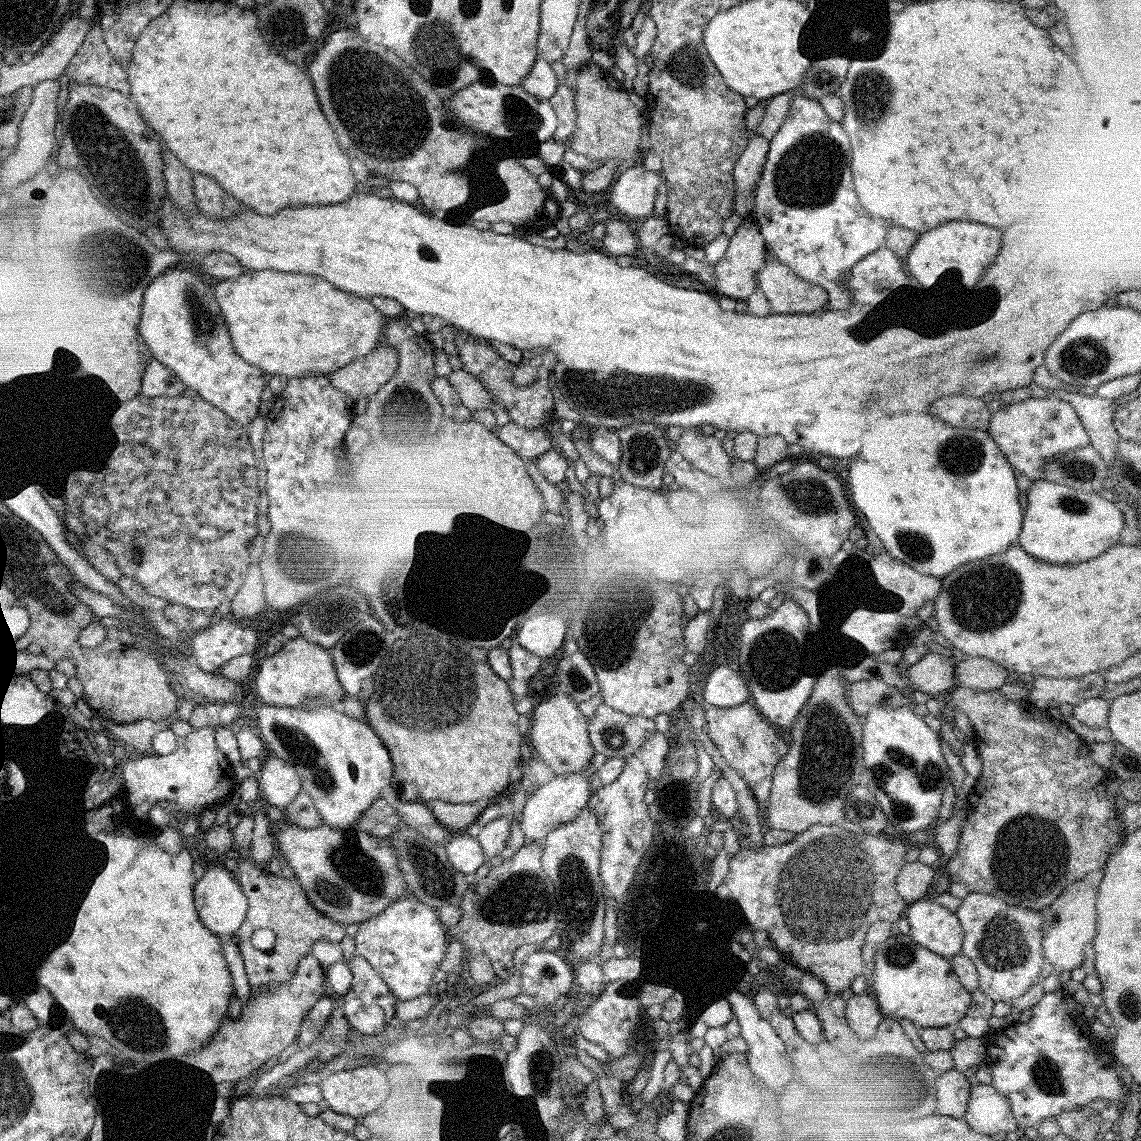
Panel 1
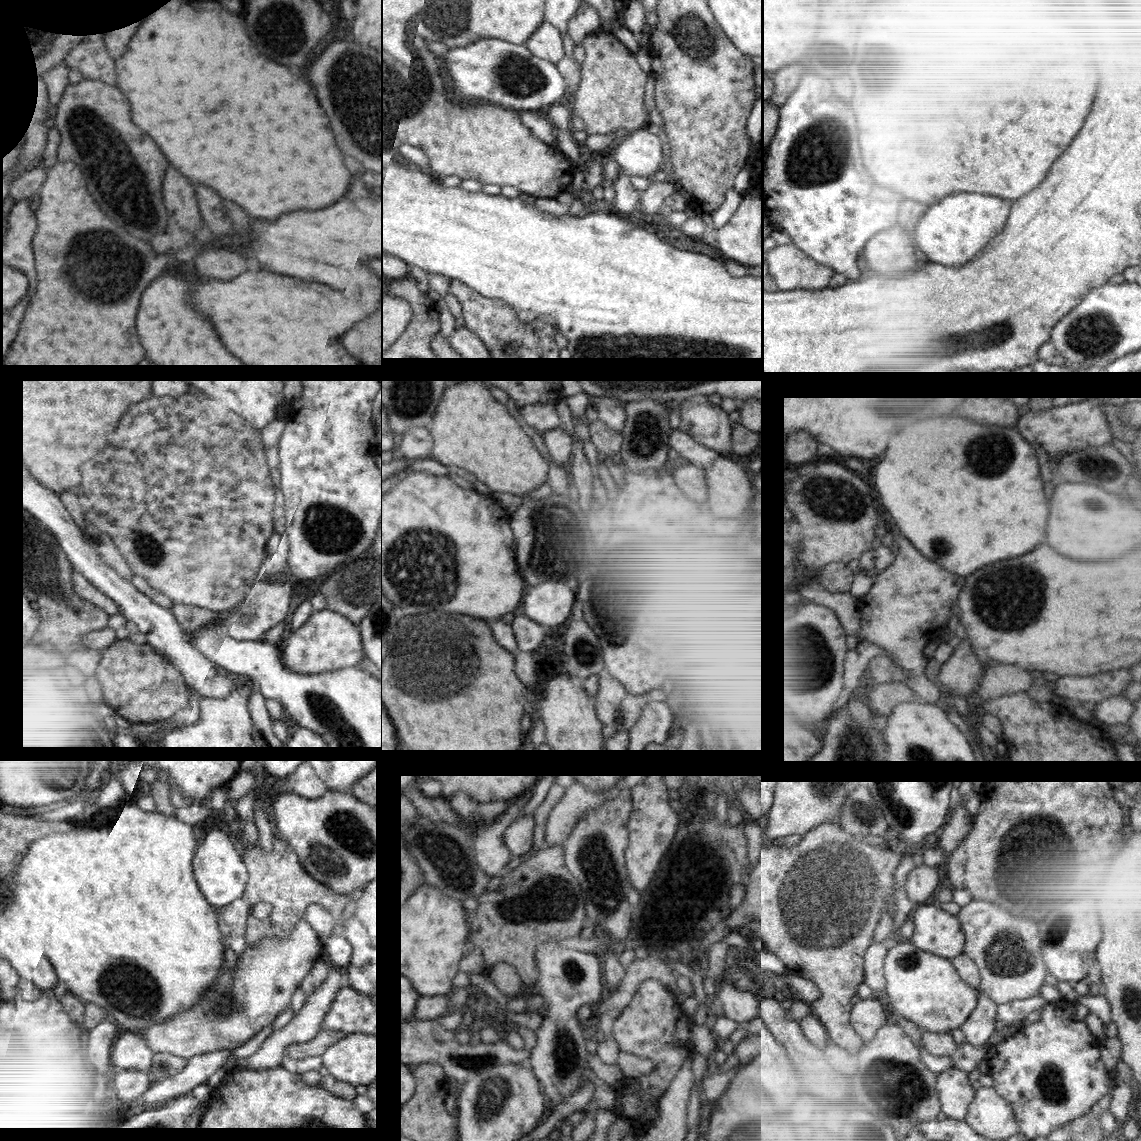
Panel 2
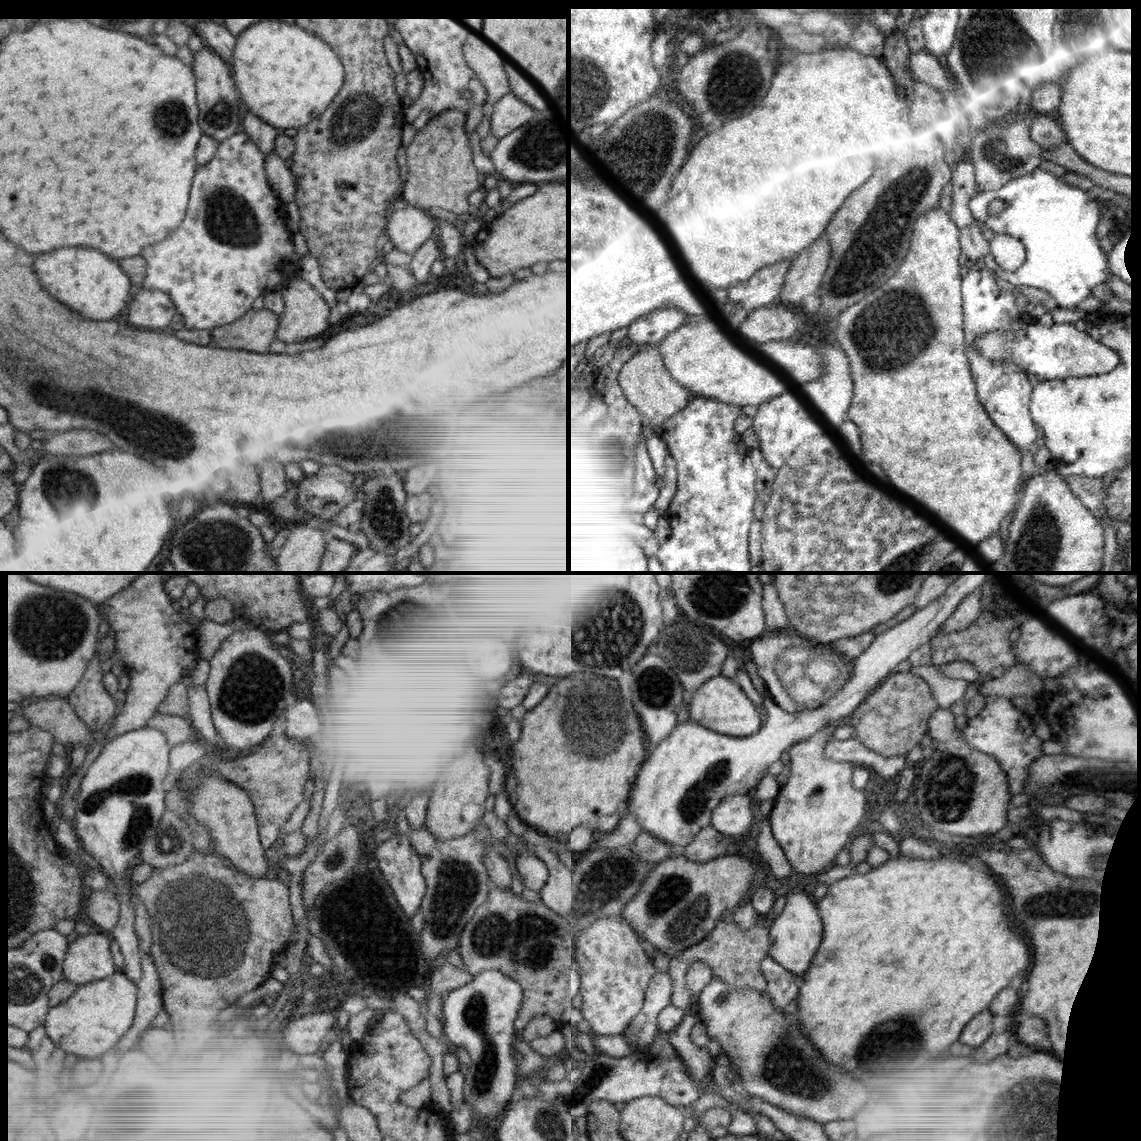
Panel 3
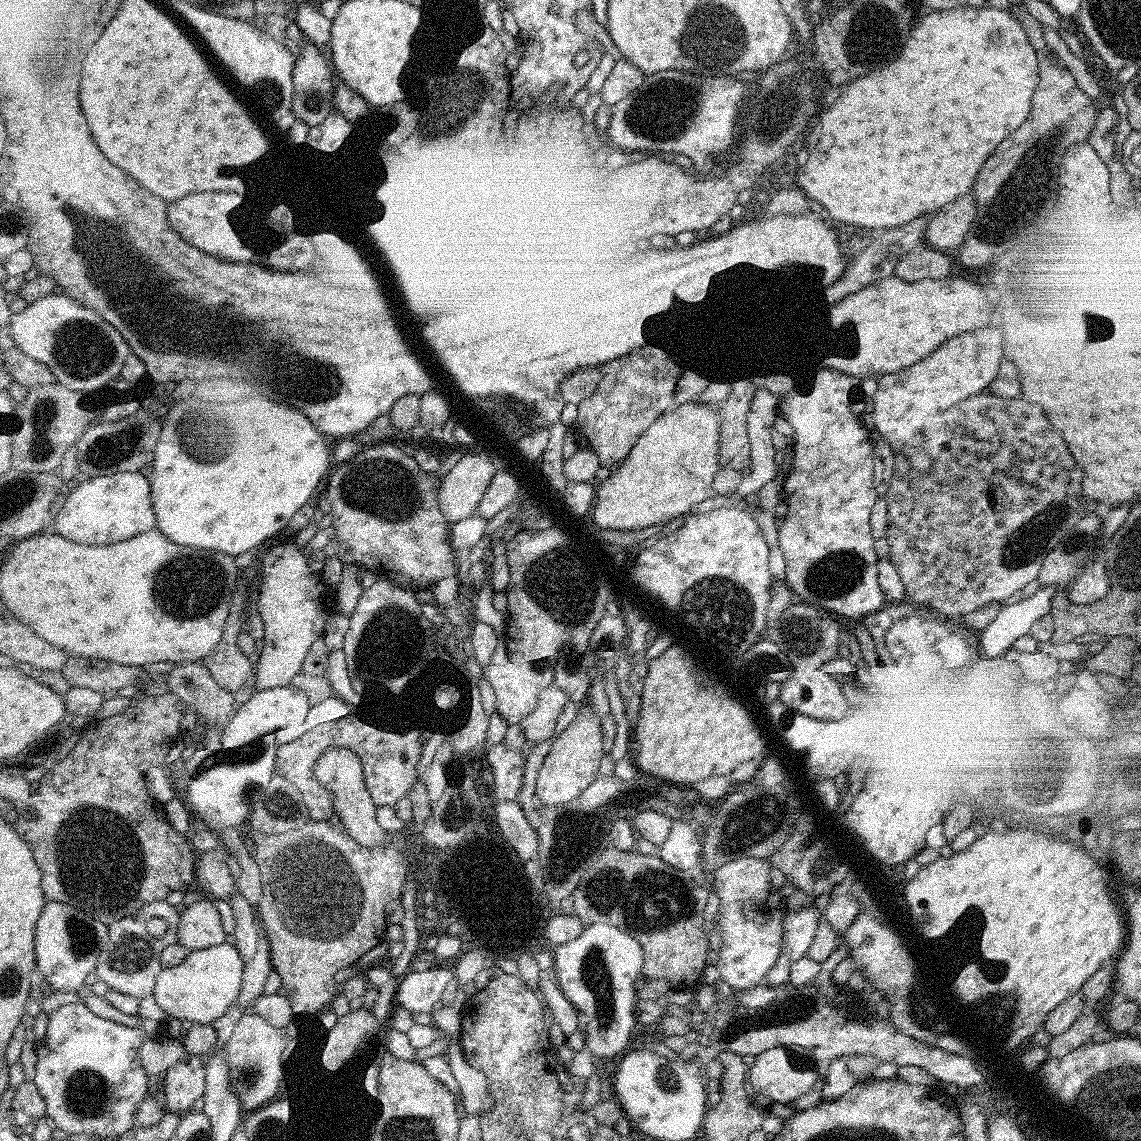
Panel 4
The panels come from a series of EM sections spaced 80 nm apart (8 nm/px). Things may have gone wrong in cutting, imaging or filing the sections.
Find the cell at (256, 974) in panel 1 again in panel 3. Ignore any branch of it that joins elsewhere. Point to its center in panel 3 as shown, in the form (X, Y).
(729, 952)

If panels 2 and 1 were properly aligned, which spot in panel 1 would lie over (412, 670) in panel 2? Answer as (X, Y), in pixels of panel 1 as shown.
(405, 697)

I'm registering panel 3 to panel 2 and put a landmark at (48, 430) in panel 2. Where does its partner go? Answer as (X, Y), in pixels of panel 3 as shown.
(959, 493)

